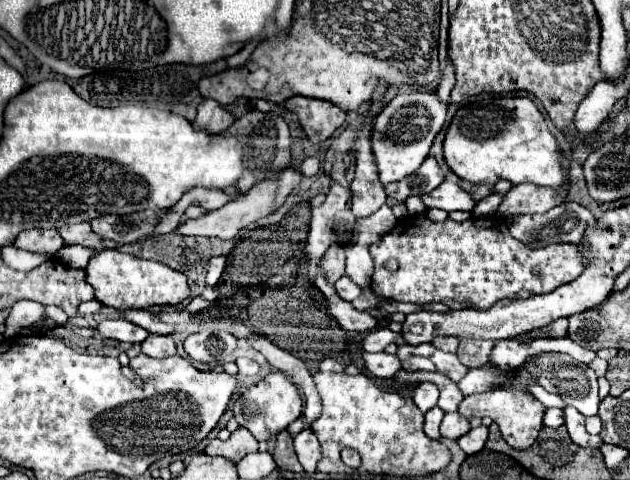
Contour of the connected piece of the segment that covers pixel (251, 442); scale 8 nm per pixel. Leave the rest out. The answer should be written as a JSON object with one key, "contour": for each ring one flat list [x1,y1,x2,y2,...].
{"contour":[[238,428,236,432,230,434,230,438,226,442,222,442,218,438,210,440,204,452,208,456,224,456,224,458,232,458,234,462,238,462,246,454,258,452,258,442,246,428]]}

